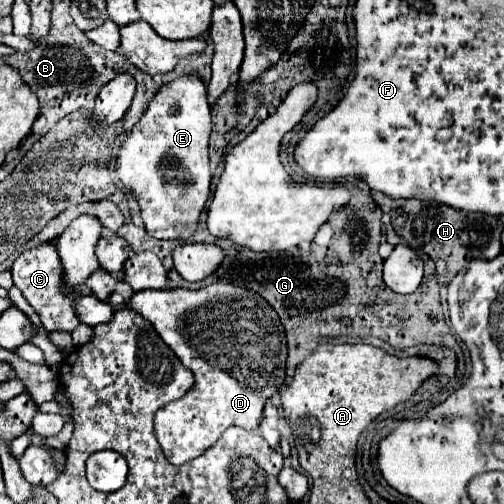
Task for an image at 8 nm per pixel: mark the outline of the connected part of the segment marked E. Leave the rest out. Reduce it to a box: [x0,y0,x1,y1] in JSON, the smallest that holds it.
[116,76,210,240]

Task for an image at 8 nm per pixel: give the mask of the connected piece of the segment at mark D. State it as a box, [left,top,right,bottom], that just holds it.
[128,282,288,466]

